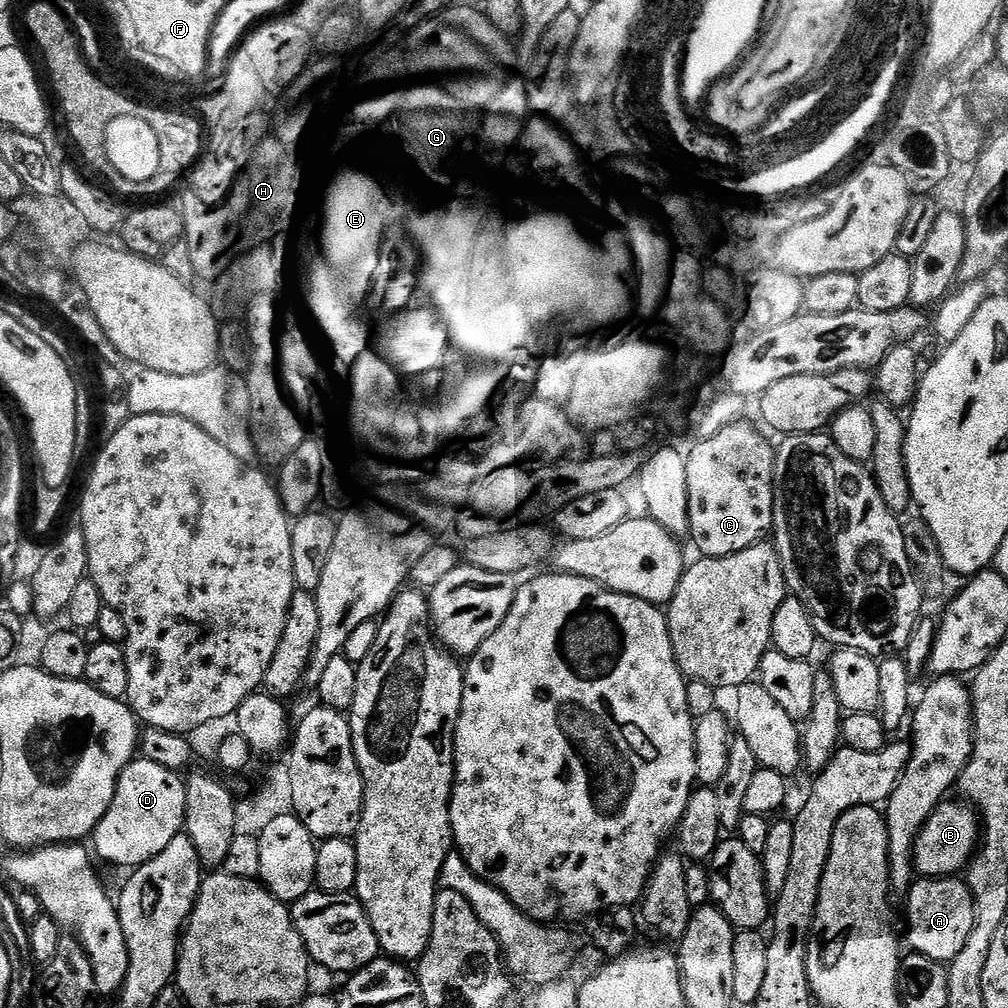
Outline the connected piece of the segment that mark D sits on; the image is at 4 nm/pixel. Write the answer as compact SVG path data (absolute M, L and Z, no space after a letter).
M133 758L122 770L122 774L116 783L114 798L106 810L106 814L98 822L93 830L90 840L96 843L95 855L105 860L108 864L117 864L120 868L135 870L140 865L150 862L170 842L174 842L176 836L181 835L186 814L186 780L180 772L170 770L166 766L158 766L158 762L150 762L143 758Z

